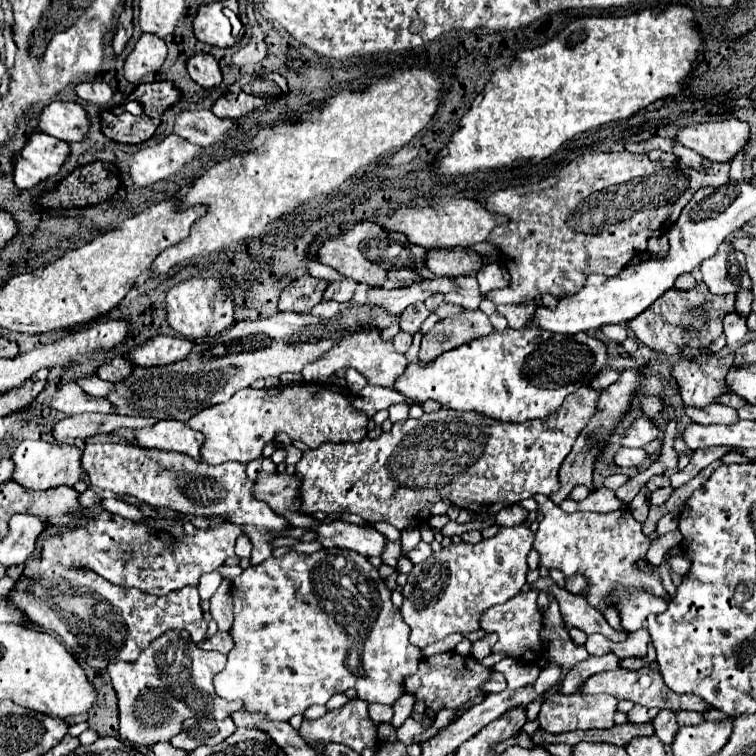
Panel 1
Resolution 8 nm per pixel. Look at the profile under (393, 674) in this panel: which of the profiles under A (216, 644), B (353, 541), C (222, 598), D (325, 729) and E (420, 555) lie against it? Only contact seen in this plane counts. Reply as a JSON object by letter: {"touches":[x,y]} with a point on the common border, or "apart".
{"A":{"touches":[232,640]},"B":{"touches":[347,549]},"C":{"touches":[232,607]},"D":{"touches":[362,699]},"E":"apart"}

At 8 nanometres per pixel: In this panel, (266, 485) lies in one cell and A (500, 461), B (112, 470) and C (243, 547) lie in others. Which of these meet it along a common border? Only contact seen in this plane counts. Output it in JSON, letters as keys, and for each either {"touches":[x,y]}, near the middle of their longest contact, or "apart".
{"A":{"touches":[300,496]},"B":{"touches":[268,505]},"C":"apart"}

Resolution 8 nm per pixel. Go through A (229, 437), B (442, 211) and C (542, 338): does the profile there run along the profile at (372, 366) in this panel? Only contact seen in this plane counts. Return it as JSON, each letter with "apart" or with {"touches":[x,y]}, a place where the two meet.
{"A":{"touches":[315,383]},"B":"apart","C":{"touches":[400,375]}}

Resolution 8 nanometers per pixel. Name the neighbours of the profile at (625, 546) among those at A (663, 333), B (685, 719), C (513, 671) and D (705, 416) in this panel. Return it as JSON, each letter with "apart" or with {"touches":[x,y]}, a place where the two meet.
{"A":"apart","B":"apart","C":"apart","D":"apart"}

